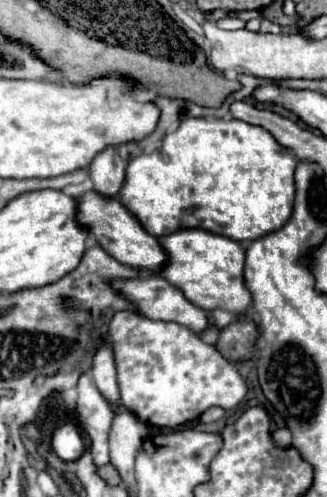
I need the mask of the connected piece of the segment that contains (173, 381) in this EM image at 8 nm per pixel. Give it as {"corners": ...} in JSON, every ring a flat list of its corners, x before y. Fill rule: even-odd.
{"corners":[[120,311,110,321,110,341,116,357,122,403,148,425,176,429,188,421,194,421,210,407,234,409,248,393,248,387,236,367,228,363,214,345,204,343,196,333,184,329,182,325,152,321,140,313]]}

